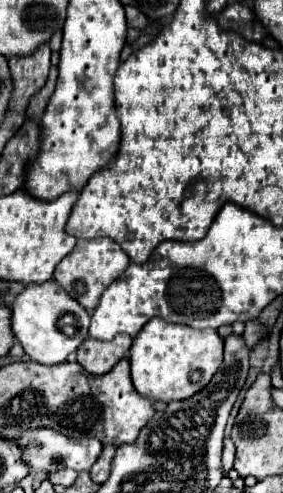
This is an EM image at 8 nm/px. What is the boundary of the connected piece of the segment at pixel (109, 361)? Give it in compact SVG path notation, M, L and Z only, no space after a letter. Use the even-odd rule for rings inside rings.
M117 335L113 341L99 341L89 337L77 349L77 363L83 365L87 373L103 375L129 353L131 343L133 339L127 335Z

